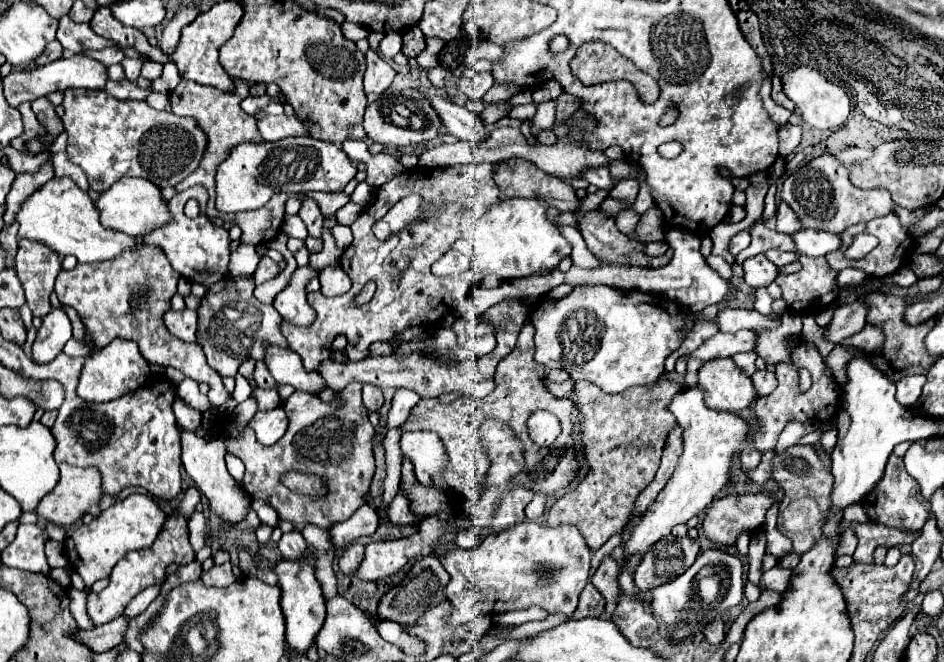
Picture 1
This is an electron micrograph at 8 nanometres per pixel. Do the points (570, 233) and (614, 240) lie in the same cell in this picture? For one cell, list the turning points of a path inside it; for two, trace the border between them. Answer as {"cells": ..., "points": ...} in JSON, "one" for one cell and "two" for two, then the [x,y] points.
{"cells":"two","points":[[578,229],[582,234],[582,237],[584,237],[584,241],[586,241],[588,249],[601,262]]}

